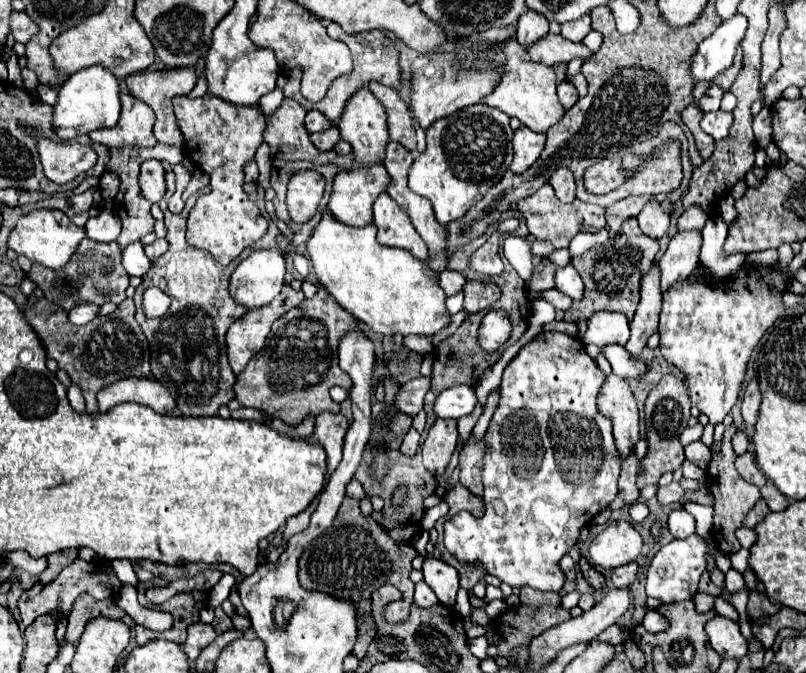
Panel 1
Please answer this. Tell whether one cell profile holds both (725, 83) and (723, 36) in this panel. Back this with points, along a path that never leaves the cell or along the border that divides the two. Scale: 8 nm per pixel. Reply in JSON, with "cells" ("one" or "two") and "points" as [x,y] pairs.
{"cells":"two","points":[[712,83],[713,78],[716,78],[733,64],[736,51],[740,47]]}

